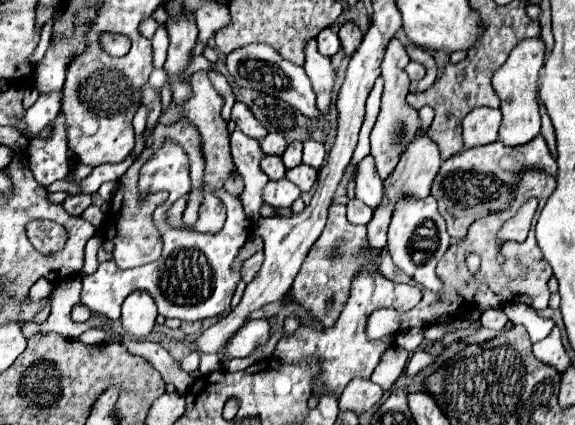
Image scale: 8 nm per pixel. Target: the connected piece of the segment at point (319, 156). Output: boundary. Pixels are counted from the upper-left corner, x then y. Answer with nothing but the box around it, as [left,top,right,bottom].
[303,140,325,168]

